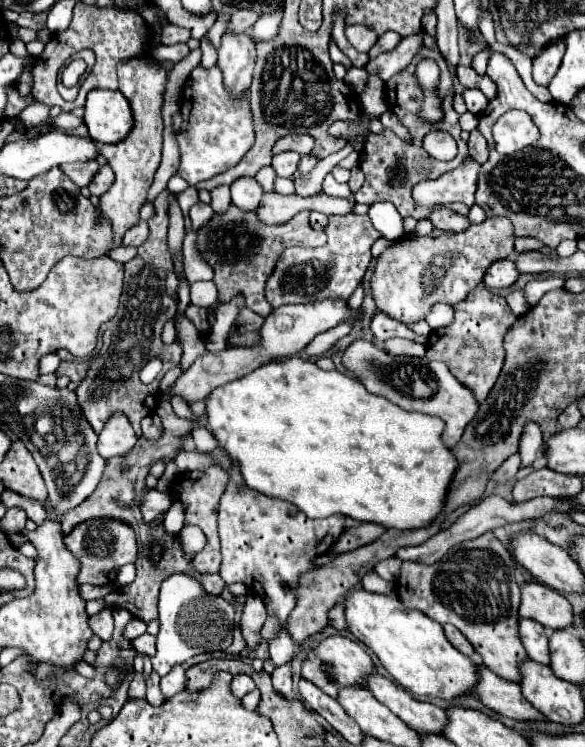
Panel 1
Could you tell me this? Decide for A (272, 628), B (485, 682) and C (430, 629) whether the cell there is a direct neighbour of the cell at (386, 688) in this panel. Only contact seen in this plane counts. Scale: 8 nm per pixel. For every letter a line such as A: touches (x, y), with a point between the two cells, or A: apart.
A: apart
B: apart
C: touches (407, 690)

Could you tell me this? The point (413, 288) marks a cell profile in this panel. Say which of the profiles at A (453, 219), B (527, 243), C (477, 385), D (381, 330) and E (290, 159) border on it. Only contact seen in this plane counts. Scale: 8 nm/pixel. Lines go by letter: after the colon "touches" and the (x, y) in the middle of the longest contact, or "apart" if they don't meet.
A: touches (459, 231)
B: touches (514, 244)
C: touches (467, 295)
D: touches (393, 318)
E: apart

